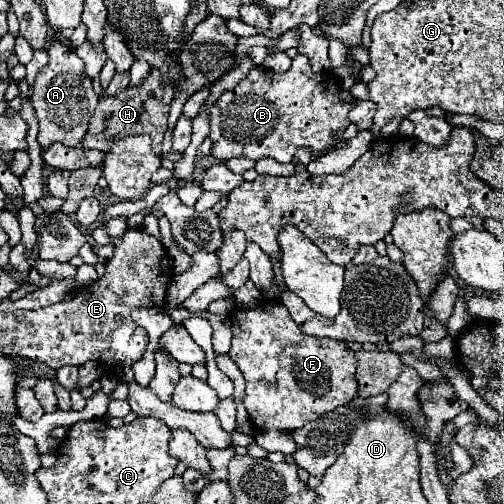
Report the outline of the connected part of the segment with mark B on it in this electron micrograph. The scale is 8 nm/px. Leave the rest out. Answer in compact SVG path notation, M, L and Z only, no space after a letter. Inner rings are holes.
M298 55L286 73L274 73L256 65L230 91L224 91L210 109L210 139L212 157L228 161L232 157L248 157L258 161L272 157L280 163L290 163L296 151L306 147L310 151L324 151L334 137L348 125L348 111L356 99L344 101L342 87L326 73L314 73L308 57Z

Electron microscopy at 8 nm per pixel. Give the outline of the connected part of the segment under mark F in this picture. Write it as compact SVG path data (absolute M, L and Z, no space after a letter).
M272 299L260 301L256 307L234 307L230 311L232 323L232 347L228 357L236 363L246 379L246 395L244 405L256 429L280 429L280 431L294 431L304 427L308 421L318 419L320 415L334 411L340 405L346 405L356 395L356 357L354 351L338 339L328 337L312 337L300 331L300 327L290 317L288 309Z

